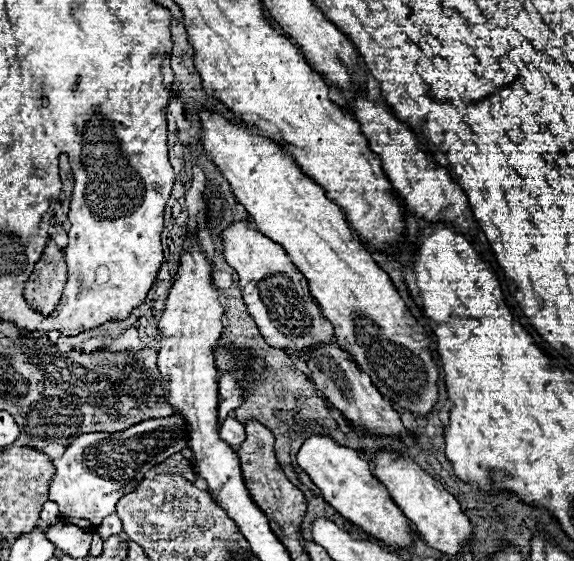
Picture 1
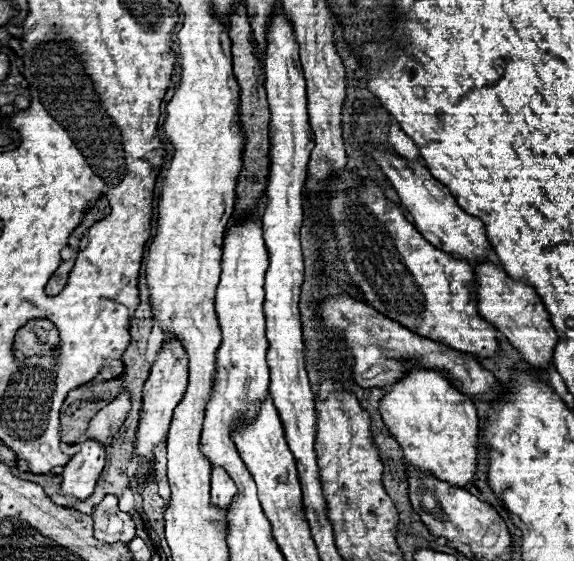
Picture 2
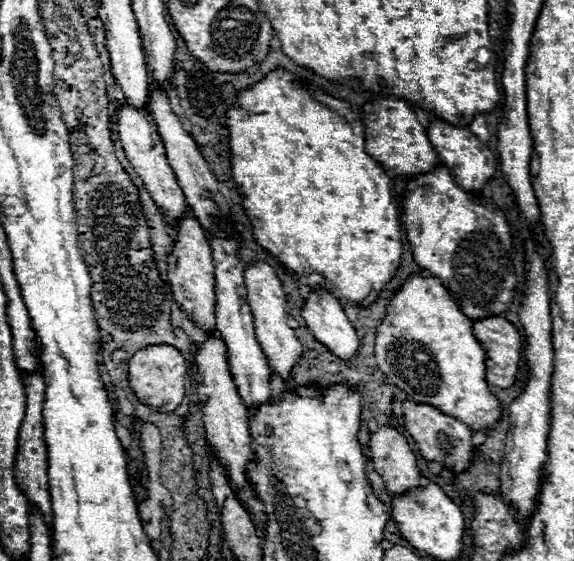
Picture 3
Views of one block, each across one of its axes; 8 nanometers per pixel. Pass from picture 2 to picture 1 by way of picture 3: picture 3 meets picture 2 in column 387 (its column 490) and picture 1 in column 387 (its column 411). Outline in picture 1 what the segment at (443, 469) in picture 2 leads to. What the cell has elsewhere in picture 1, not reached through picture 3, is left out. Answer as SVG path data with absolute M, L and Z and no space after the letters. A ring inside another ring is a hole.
M202 106L196 112L208 158L228 180L256 228L280 244L304 274L310 294L334 326L336 344L354 356L384 398L426 416L438 400L438 368L432 360L430 338L422 336L424 328L418 326L388 274L354 238L340 206L326 198L326 192L300 170L284 146L258 134L254 126L230 122Z

